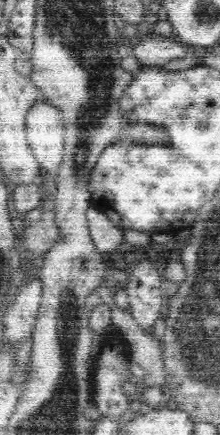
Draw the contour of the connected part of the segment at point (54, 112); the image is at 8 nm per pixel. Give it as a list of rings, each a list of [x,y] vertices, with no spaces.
[[[37,101],[26,115],[25,142],[40,166],[54,176],[63,160],[66,128],[62,110],[46,101]]]

